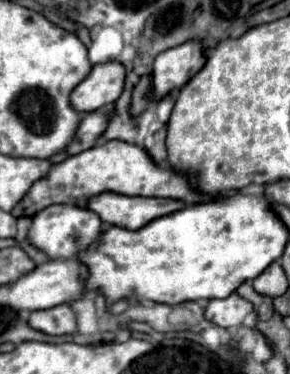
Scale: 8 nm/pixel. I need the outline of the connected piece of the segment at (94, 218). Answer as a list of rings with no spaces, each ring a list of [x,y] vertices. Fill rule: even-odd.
[[[49,205],[43,211],[39,211],[37,215],[33,215],[33,225],[29,229],[29,241],[37,249],[47,253],[51,259],[75,257],[75,253],[79,253],[79,245],[91,245],[91,241],[95,241],[95,237],[99,237],[101,227],[103,227],[103,223],[101,223],[99,215],[87,207]],[[75,237],[79,237],[79,245],[75,245]]]

